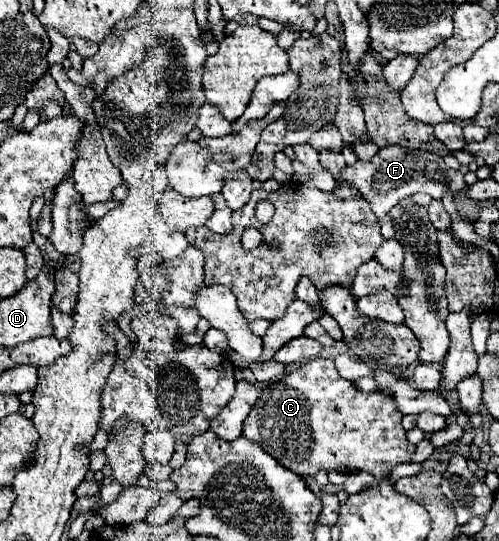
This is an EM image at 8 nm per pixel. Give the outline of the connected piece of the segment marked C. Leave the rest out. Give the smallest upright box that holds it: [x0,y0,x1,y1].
[243,358,415,480]

